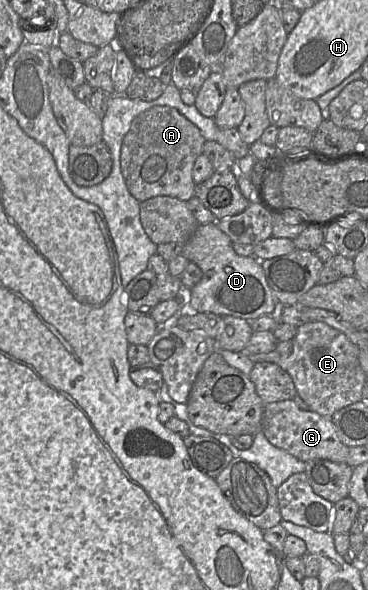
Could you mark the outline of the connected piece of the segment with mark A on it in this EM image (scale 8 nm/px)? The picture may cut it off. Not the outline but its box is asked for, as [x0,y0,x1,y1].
[121,105,206,202]

